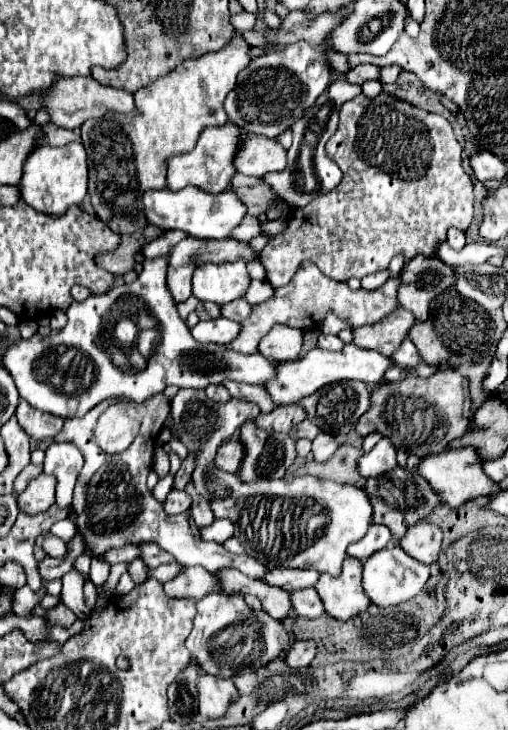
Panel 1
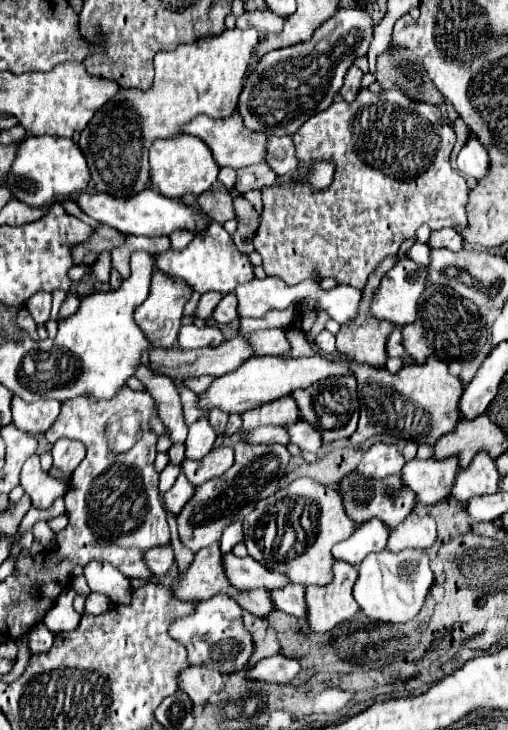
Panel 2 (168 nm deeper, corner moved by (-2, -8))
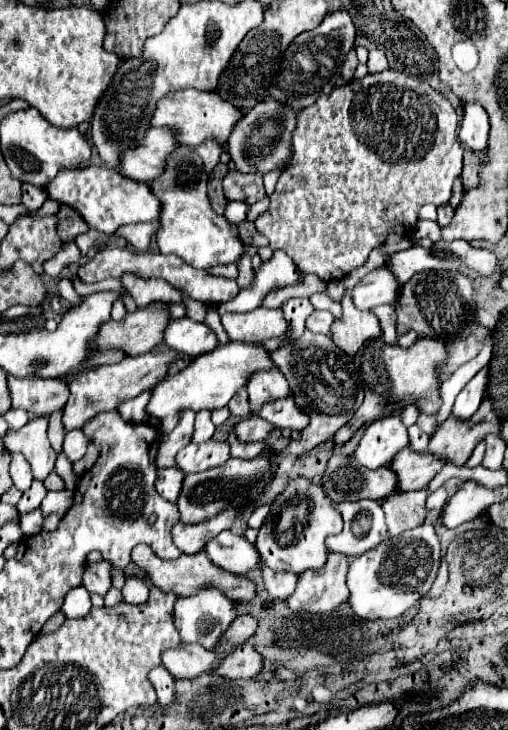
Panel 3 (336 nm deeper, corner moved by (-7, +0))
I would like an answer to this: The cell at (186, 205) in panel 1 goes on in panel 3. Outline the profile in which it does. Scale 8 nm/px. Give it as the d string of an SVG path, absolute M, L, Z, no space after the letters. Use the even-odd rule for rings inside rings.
M78 167L78 169L60 169L60 173L48 183L50 199L70 205L76 209L82 219L102 233L116 233L122 225L154 221L160 213L160 201L148 189L148 183L128 181L120 177L114 169L106 167Z

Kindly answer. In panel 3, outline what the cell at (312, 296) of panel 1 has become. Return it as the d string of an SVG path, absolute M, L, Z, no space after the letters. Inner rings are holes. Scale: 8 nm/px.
M166 347L162 353L150 351L140 357L124 357L120 363L100 365L100 367L92 367L92 369L78 373L68 385L70 399L68 399L68 405L64 407L64 417L62 417L64 429L66 431L82 429L96 415L106 413L106 411L114 411L114 409L118 409L120 403L140 395L142 391L152 389L156 385L156 381L160 381L160 377L166 377L168 365L172 363L174 355L176 355L176 351Z

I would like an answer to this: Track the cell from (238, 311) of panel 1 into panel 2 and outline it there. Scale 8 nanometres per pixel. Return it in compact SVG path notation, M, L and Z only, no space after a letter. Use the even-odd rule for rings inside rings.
M229 293L227 297L221 299L221 303L213 311L213 319L217 323L231 323L231 321L239 319L239 303L233 293Z

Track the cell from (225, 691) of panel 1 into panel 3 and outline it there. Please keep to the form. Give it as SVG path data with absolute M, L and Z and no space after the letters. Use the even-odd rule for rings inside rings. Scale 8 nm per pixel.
M180 643L176 649L168 649L162 653L162 665L176 679L192 679L210 671L216 663L214 651L204 649L198 643Z

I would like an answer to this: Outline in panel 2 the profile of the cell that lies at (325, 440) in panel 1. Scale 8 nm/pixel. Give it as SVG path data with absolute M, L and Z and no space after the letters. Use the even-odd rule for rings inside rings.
M299 419L295 425L289 425L287 433L291 435L291 443L299 445L303 451L319 453L319 449L323 447L321 433L315 427L311 427L307 421L303 421L303 419Z

